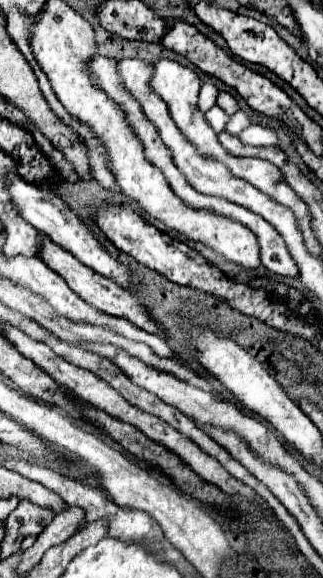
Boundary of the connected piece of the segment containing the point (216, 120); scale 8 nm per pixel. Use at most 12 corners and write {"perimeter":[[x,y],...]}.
{"perimeter":[[218,105],[205,113],[216,134],[224,131],[228,119]]}

